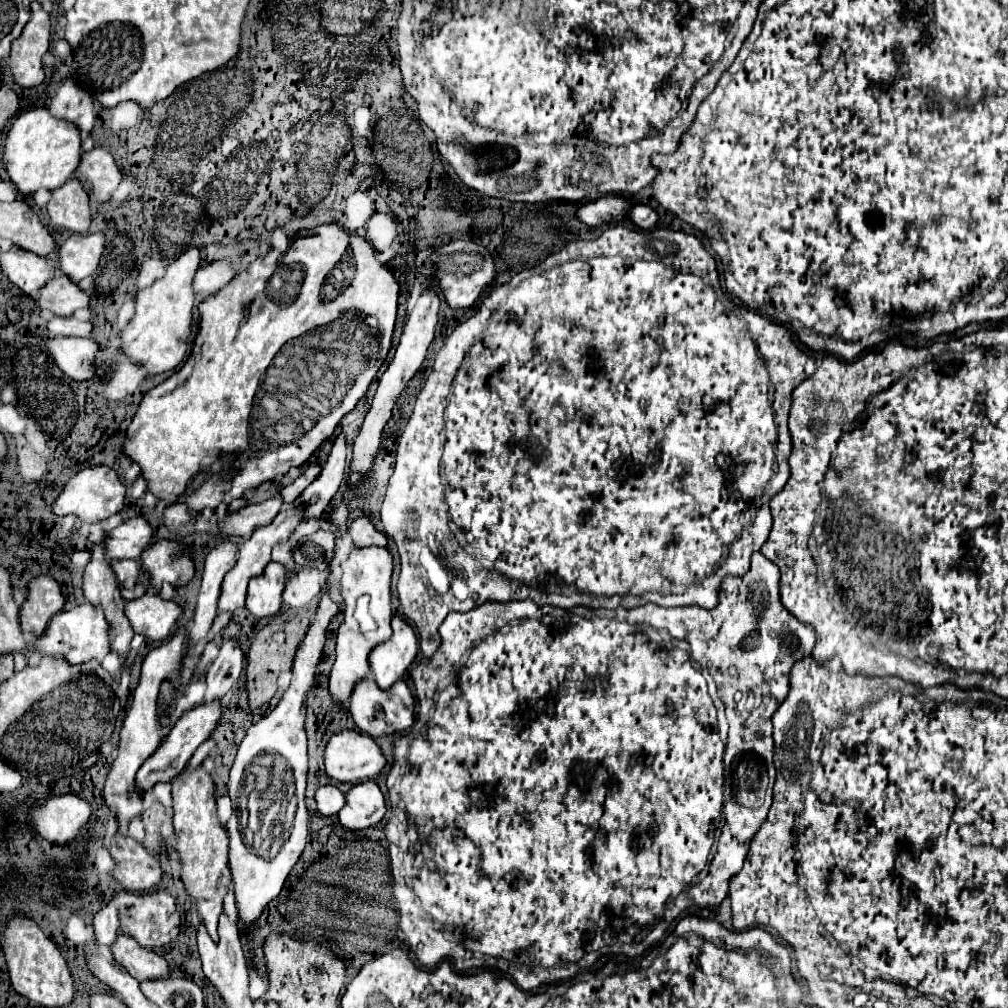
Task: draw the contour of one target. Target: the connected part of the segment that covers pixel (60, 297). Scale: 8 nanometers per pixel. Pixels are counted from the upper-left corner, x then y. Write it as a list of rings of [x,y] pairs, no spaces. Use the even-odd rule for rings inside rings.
[[[61,276],[47,282],[35,302],[43,310],[51,310],[57,316],[73,316],[77,308],[89,308],[89,294],[69,276]]]

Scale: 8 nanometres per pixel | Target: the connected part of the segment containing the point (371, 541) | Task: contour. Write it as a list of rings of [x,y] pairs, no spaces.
[[[359,516],[349,524],[349,534],[355,546],[387,546],[387,538],[367,516]]]

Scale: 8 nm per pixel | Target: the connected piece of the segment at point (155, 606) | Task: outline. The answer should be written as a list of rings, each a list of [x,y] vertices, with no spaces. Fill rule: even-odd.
[[[147,592],[143,598],[127,602],[127,618],[137,634],[151,640],[167,640],[175,630],[183,610],[173,600],[165,600],[159,594]]]

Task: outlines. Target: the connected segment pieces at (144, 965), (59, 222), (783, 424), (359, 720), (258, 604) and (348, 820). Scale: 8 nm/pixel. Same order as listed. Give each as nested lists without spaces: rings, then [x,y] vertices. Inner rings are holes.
[[[119,934],[115,946],[111,948],[115,960],[127,968],[127,972],[137,978],[139,982],[145,980],[163,980],[169,976],[169,964],[163,956],[139,946],[127,934]]]
[[[71,178],[61,188],[53,190],[53,196],[47,204],[47,212],[55,226],[85,234],[91,224],[89,194],[85,186],[77,178]]]
[[[615,224],[597,240],[573,240],[537,266],[522,270],[510,282],[495,287],[483,299],[477,314],[453,330],[443,348],[437,352],[433,370],[421,388],[415,410],[401,434],[395,470],[381,506],[385,534],[395,540],[401,556],[397,598],[403,618],[411,620],[411,624],[417,628],[419,648],[425,658],[431,658],[439,650],[439,626],[449,612],[469,612],[485,602],[505,604],[511,600],[535,598],[533,602],[537,606],[547,604],[563,610],[571,610],[575,606],[611,610],[617,606],[637,608],[647,602],[663,608],[715,608],[723,578],[747,574],[753,552],[765,544],[771,530],[771,492],[763,490],[775,476],[775,452],[791,454],[791,434],[787,428],[791,392],[795,386],[815,374],[817,362],[809,352],[803,352],[795,344],[793,334],[783,324],[775,324],[751,310],[745,310],[745,324],[739,310],[741,308],[733,304],[720,284],[715,258],[705,250],[697,236],[671,230],[637,230],[627,224]],[[769,378],[773,384],[773,404],[769,402]],[[451,538],[461,538],[461,550],[469,554],[469,564],[465,562],[465,566],[461,566],[461,580],[451,576]]]
[[[367,676],[363,682],[359,682],[359,686],[355,686],[355,690],[351,694],[351,702],[349,702],[349,712],[351,712],[357,728],[373,738],[401,734],[415,724],[415,698],[411,694],[411,688],[407,686],[407,682],[403,682],[403,680],[397,682],[395,686],[391,686],[391,690],[383,692],[375,684],[375,680],[371,676]]]
[[[269,562],[261,576],[251,578],[245,608],[255,618],[275,616],[281,610],[281,594],[285,590],[285,580],[285,566],[279,562]]]
[[[367,780],[361,784],[355,784],[347,792],[347,804],[343,810],[339,810],[341,826],[349,830],[363,830],[379,824],[383,816],[387,814],[387,804],[381,788],[377,782]]]

